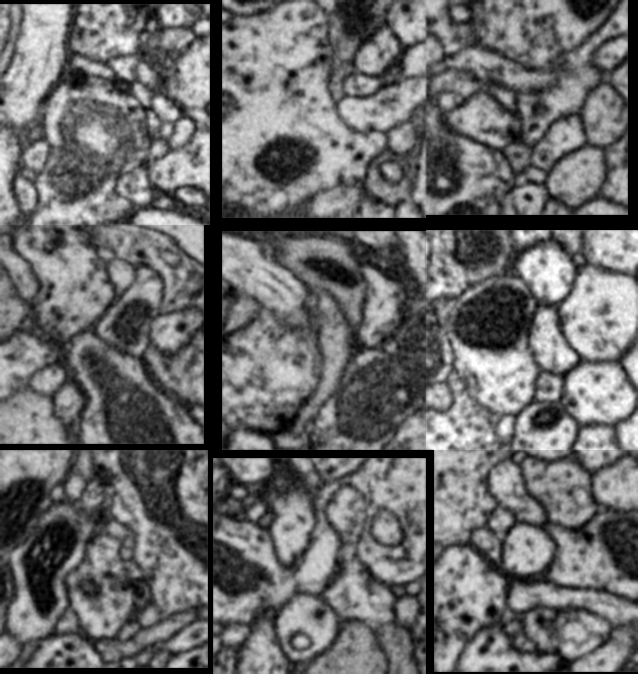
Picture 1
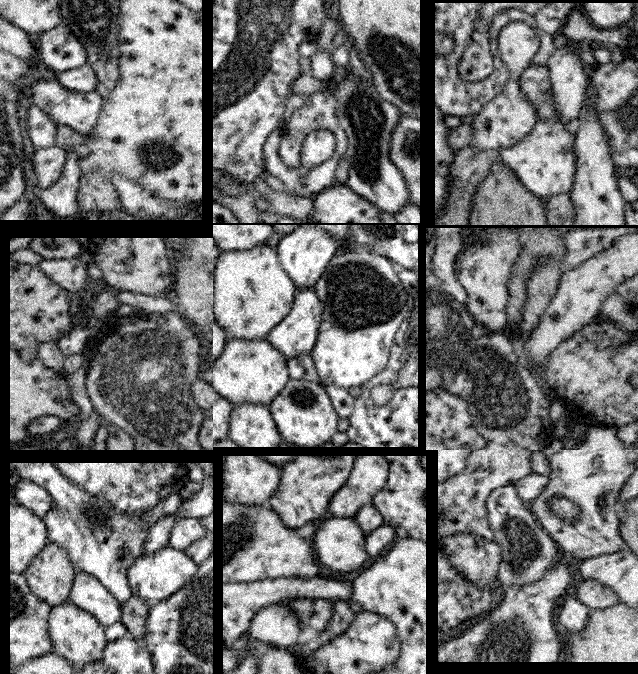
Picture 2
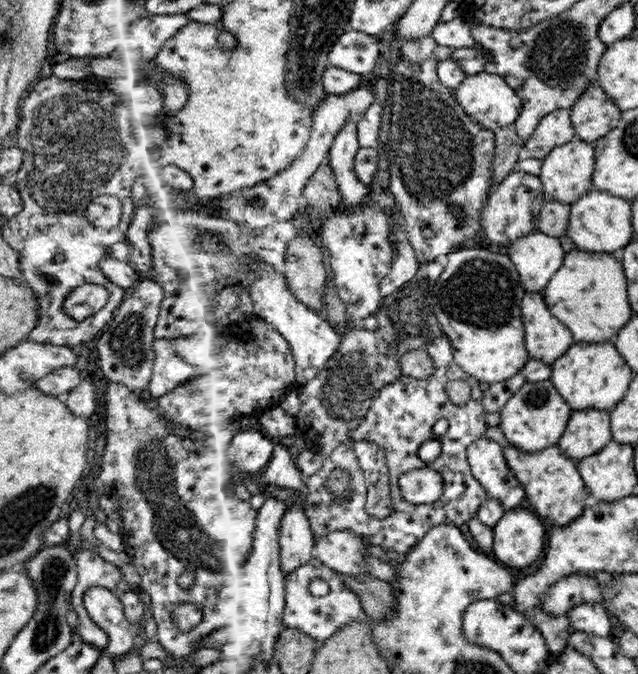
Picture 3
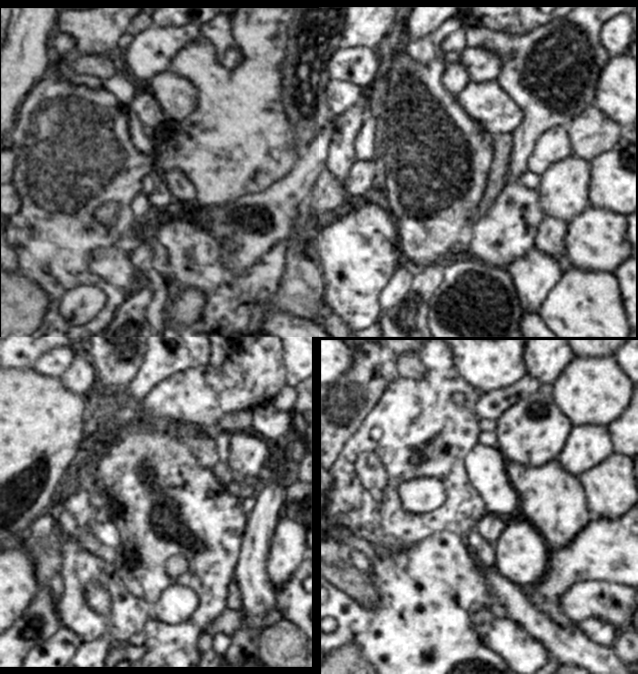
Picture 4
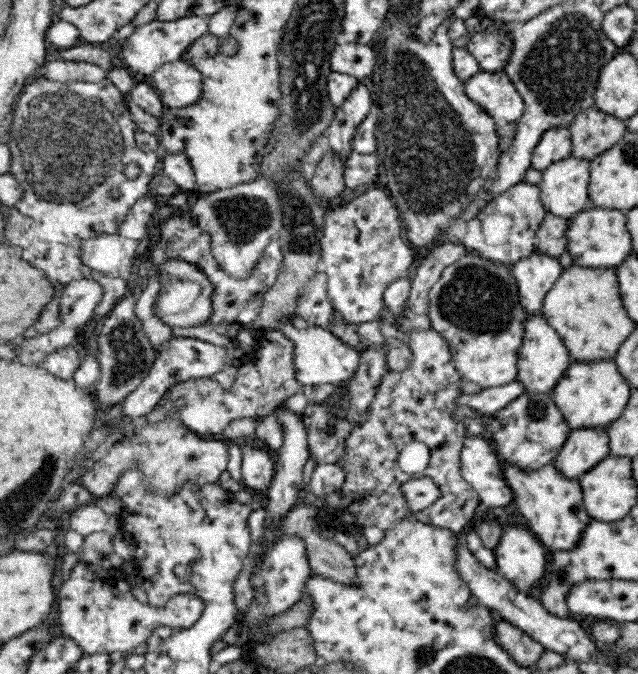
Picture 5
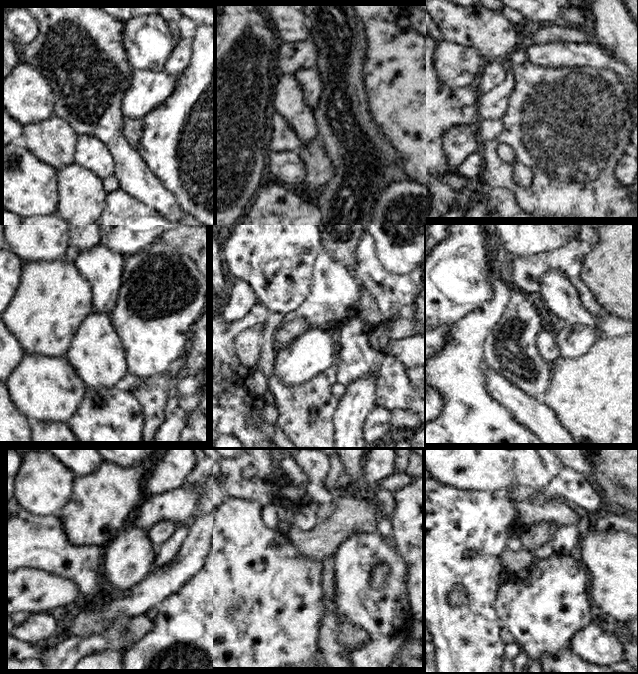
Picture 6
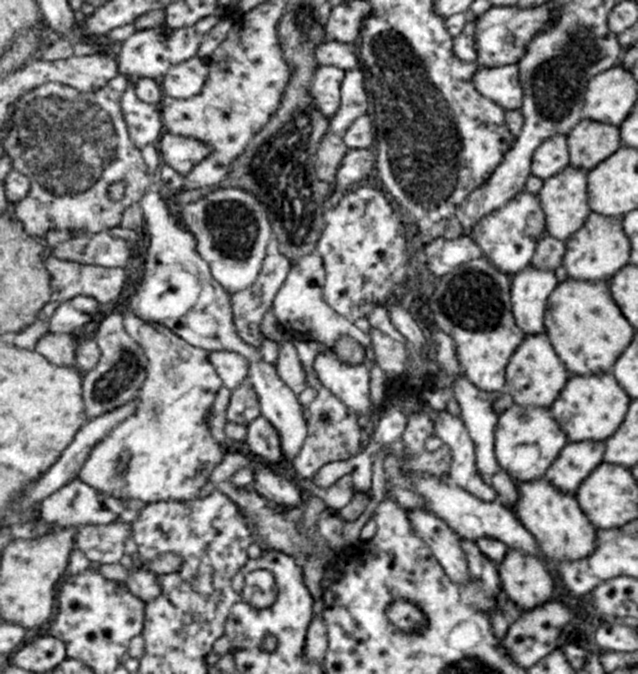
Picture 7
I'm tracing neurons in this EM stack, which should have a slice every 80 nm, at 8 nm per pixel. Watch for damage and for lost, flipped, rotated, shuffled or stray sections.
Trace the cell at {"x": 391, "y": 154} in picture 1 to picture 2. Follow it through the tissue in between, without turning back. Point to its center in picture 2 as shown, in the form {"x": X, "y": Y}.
{"x": 48, "y": 163}

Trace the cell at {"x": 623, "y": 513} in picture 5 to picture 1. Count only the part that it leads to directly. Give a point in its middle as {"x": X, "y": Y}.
{"x": 623, "y": 487}

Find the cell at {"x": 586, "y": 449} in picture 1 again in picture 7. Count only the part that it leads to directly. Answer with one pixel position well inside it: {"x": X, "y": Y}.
{"x": 578, "y": 461}

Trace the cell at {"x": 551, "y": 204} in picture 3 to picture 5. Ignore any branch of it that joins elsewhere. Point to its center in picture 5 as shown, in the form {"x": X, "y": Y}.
{"x": 552, "y": 240}

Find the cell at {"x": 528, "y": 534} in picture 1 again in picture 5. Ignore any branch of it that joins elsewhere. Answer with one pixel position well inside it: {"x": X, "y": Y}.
{"x": 520, "y": 557}

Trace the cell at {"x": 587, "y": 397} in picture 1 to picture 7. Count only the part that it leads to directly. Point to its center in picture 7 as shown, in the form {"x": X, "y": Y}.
{"x": 592, "y": 407}

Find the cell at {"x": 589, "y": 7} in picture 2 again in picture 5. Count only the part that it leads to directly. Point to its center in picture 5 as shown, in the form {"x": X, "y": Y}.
{"x": 257, "y": 468}

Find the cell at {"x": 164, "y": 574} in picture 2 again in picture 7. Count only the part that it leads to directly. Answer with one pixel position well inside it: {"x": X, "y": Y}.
{"x": 501, "y": 84}

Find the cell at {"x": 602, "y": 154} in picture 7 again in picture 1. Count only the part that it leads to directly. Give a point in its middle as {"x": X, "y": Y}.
{"x": 607, "y": 115}

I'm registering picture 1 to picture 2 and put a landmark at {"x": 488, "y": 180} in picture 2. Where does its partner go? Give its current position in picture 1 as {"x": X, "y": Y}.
{"x": 366, "y": 645}

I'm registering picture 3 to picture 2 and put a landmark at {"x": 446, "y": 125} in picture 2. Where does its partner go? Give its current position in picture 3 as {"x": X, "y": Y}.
{"x": 412, "y": 567}

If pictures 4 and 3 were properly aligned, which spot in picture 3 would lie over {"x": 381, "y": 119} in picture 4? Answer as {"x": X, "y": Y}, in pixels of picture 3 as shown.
{"x": 382, "y": 107}

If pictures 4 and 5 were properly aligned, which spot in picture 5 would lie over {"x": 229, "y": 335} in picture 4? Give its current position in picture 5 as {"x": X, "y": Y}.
{"x": 228, "y": 328}

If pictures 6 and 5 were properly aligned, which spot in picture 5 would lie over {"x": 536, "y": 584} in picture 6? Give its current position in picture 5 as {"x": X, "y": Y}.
{"x": 107, "y": 596}

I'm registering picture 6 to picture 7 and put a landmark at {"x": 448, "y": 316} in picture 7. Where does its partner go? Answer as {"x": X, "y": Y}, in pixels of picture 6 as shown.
{"x": 187, "y": 302}

